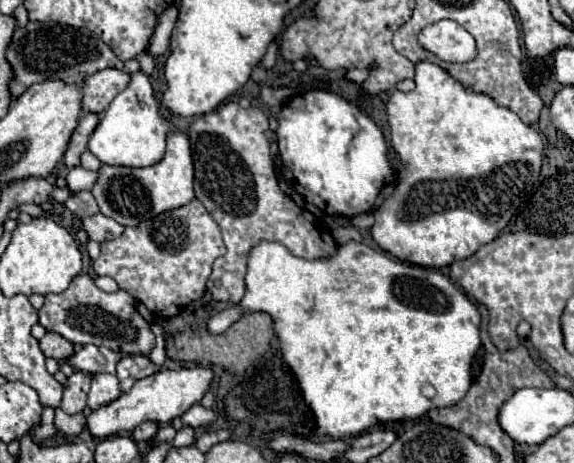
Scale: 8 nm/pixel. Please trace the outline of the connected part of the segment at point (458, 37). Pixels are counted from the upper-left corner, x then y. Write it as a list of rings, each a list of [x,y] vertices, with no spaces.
[[[453,20],[437,22],[425,30],[423,44],[445,62],[469,62],[477,56],[473,36]]]

